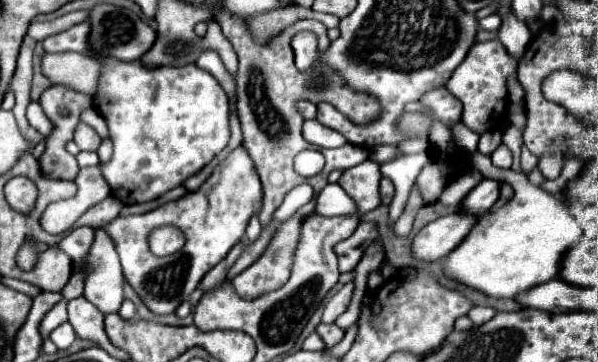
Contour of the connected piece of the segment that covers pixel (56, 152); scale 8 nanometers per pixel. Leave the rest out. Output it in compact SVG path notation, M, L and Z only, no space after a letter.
M49 86L49 88L41 94L39 104L41 104L43 112L51 118L53 125L56 126L51 136L47 138L47 148L45 148L45 152L43 152L43 156L41 156L39 160L41 160L41 162L47 162L47 160L49 160L49 162L59 162L57 166L63 164L63 168L57 168L57 170L53 170L53 172L51 172L51 168L43 166L43 172L41 172L41 174L43 174L45 178L75 180L75 176L77 176L77 172L79 172L79 166L77 166L75 156L71 156L71 154L65 150L65 145L68 141L73 139L74 133L72 132L75 131L76 126L80 122L81 110L91 108L91 96L81 94L81 92L73 92L73 90L65 88L65 86Z

